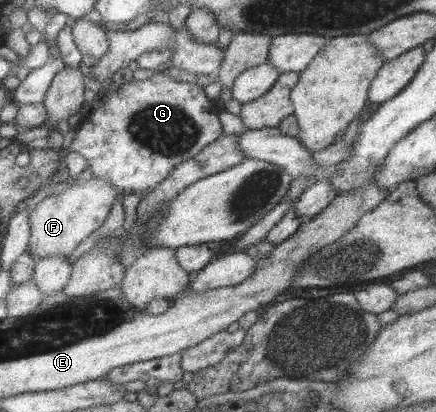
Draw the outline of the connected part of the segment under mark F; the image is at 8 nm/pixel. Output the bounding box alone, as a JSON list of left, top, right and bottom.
[28,176,123,260]

